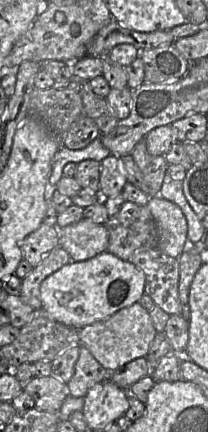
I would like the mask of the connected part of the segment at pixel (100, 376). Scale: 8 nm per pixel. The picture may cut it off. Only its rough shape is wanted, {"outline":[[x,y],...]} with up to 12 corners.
{"outline":[[85,347],[66,385],[69,396],[84,398],[95,384],[111,380]]}

